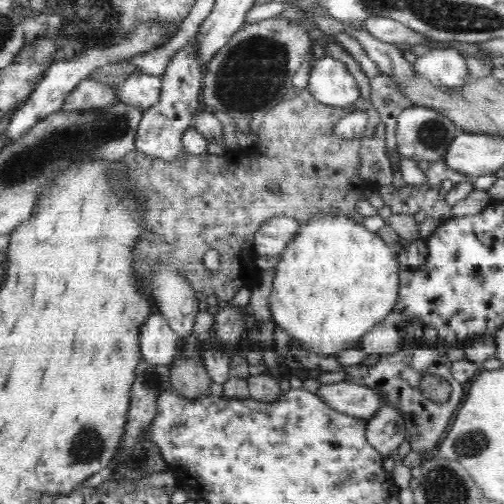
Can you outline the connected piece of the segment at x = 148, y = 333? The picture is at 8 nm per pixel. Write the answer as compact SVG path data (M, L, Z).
M151 314L141 324L140 350L142 360L152 365L169 365L176 357L180 336L161 314Z

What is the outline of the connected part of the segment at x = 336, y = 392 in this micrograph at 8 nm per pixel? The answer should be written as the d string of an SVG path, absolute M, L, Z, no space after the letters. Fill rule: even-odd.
M347 380L322 385L316 394L329 408L366 421L384 405L384 398L371 387Z

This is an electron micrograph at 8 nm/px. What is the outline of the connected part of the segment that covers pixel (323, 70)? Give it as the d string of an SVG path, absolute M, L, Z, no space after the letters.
M328 56L314 60L306 89L318 102L336 108L353 109L361 97L346 65Z

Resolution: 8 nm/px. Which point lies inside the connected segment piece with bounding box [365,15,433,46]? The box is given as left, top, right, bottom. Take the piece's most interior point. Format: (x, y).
(388, 30)

